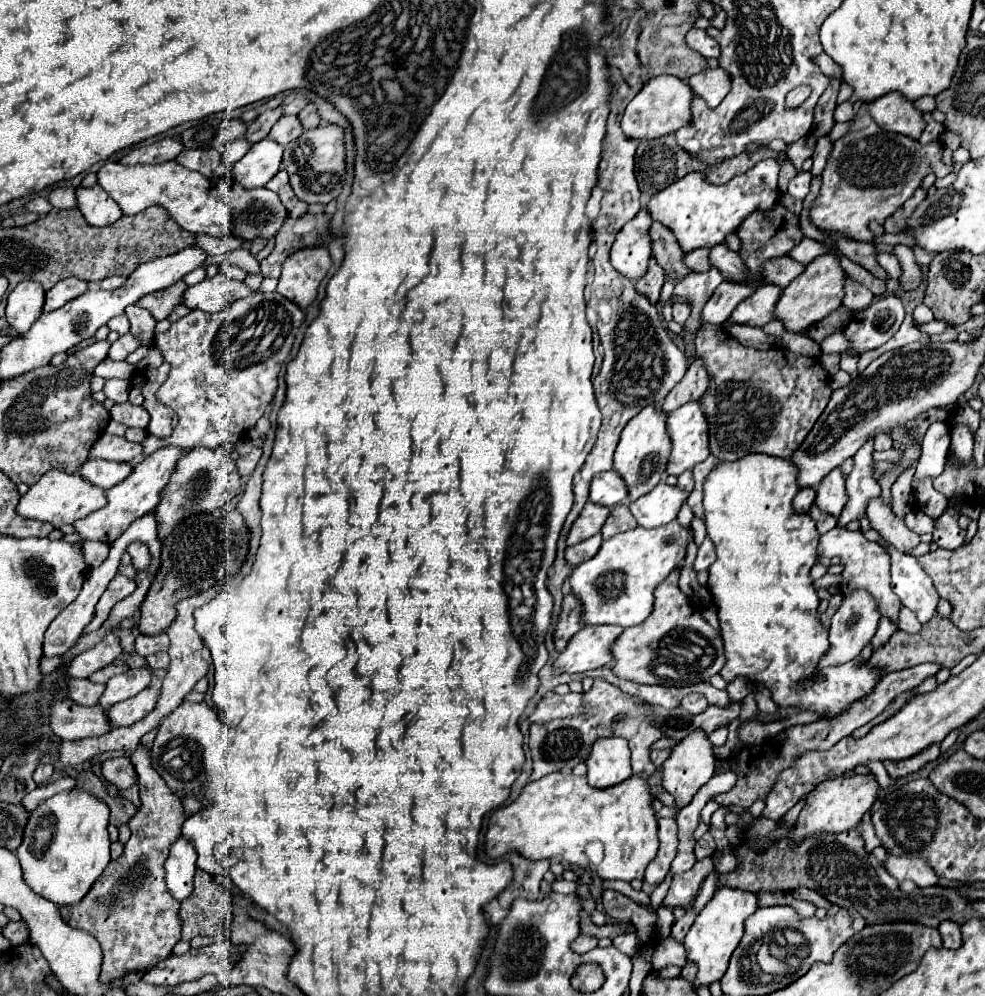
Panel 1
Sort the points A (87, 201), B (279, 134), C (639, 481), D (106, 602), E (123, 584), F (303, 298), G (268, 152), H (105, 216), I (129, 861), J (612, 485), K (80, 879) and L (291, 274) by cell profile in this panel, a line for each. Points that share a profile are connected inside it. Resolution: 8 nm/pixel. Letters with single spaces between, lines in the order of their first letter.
A H
B
C
D E
F L
G
I
J
K

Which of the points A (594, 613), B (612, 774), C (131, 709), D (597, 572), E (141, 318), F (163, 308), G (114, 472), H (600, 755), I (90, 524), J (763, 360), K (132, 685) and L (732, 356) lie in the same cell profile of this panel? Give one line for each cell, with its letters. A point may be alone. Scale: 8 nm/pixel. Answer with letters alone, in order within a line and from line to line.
A D
B H
C
E
F
G
I
J L
K

